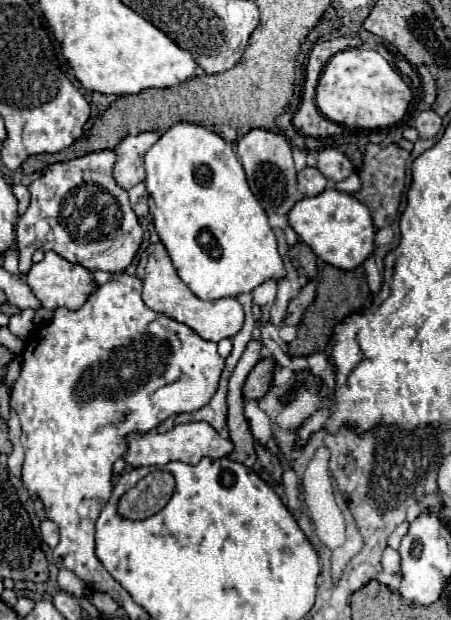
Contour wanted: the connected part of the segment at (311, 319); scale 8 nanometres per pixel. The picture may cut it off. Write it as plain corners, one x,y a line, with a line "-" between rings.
320,262
318,276
316,276
316,298
304,310
304,316
298,324
298,334
288,344
288,354
290,356
308,356
312,352
326,352
330,348
330,338
332,338
334,326
338,322
342,322
354,310
362,310
362,306
368,304
370,298
372,298
372,292
366,282
364,266
358,266
354,270
338,270
336,266

